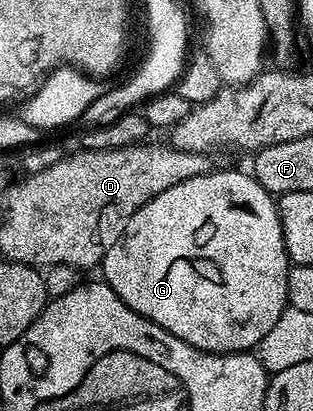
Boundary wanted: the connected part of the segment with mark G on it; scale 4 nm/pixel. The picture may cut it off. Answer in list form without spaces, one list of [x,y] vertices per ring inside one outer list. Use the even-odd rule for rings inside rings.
[[[214,169],[191,177],[187,181],[179,181],[179,185],[171,185],[171,189],[163,189],[159,197],[147,201],[147,205],[140,207],[130,217],[120,240],[109,247],[103,260],[103,268],[105,267],[103,279],[111,289],[115,289],[115,293],[131,310],[147,317],[155,325],[167,329],[167,333],[187,341],[189,345],[200,351],[214,351],[217,355],[227,355],[230,351],[252,352],[260,348],[263,337],[271,333],[275,321],[279,321],[281,314],[287,310],[289,301],[287,281],[290,266],[291,260],[289,250],[285,247],[278,200],[270,195],[269,191],[257,179],[254,179],[248,170],[220,171],[220,169]]]

